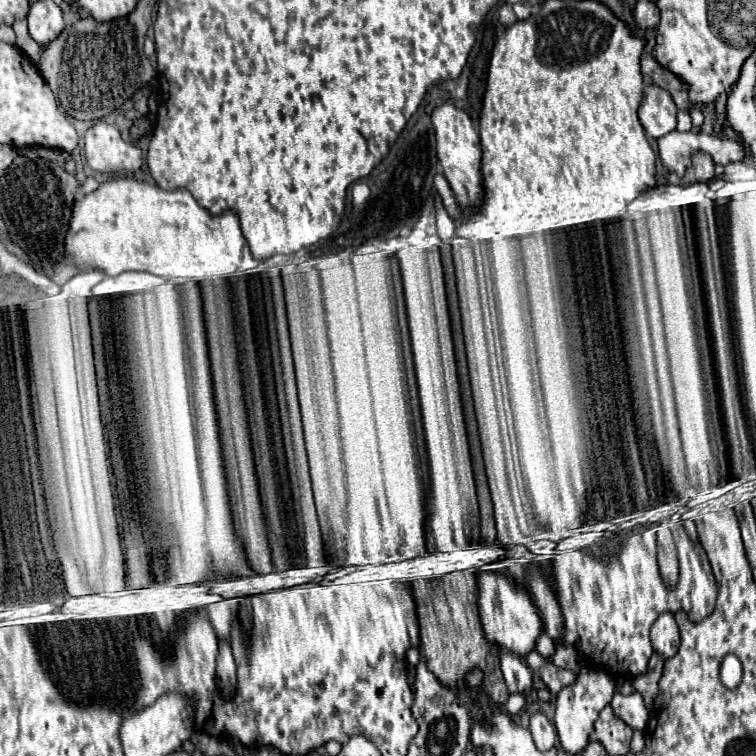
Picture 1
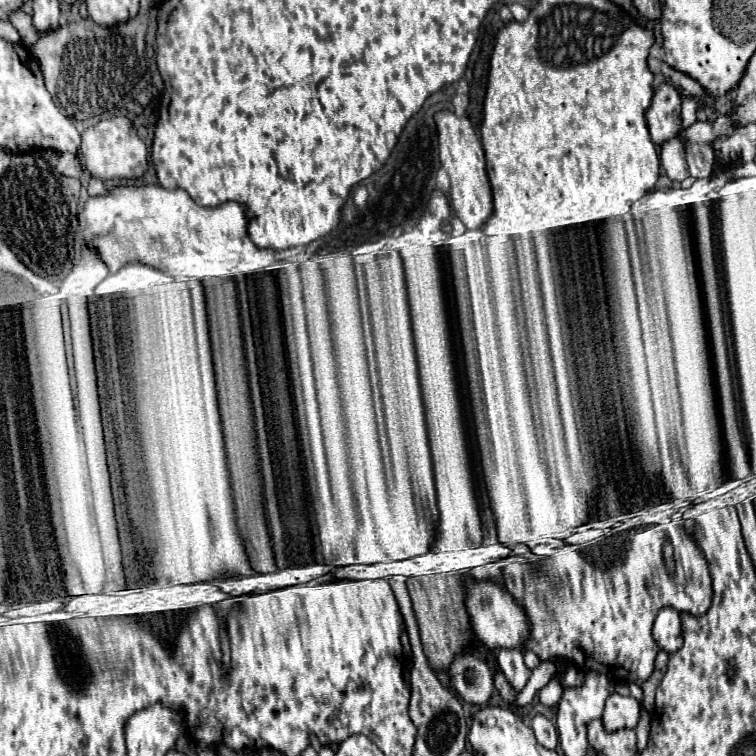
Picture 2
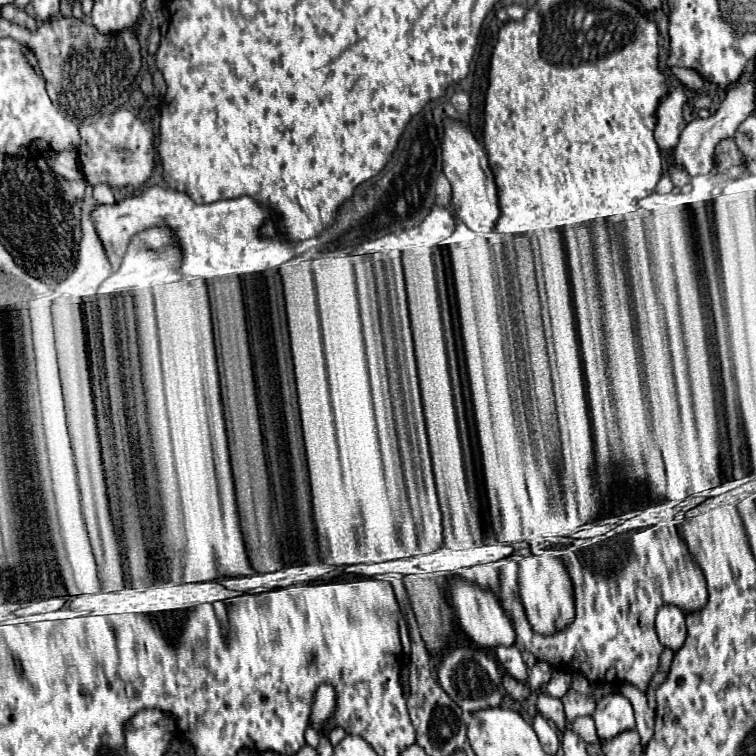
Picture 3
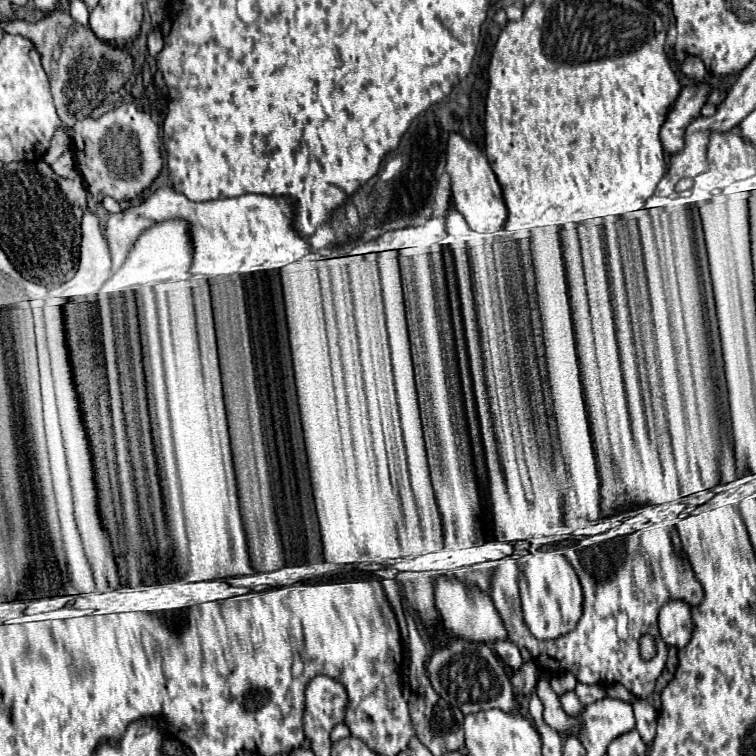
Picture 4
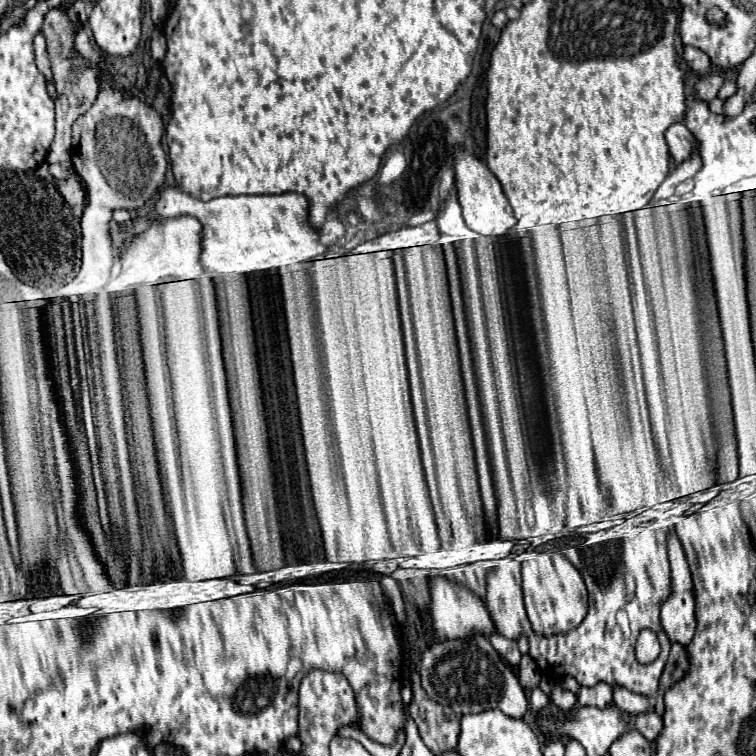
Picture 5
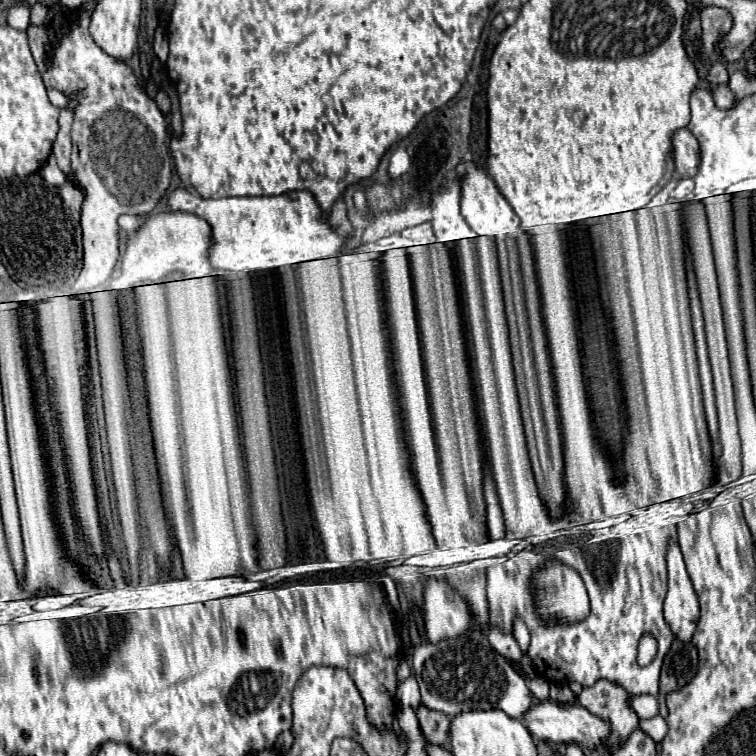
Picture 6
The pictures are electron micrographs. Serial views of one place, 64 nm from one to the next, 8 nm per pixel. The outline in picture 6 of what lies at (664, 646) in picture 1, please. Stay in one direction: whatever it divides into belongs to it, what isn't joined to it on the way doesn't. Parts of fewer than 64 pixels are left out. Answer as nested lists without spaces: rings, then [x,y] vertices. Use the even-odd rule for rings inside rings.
[[[674,542],[668,546],[668,596],[664,602],[664,616],[674,636],[680,640],[692,638],[700,616],[698,596],[688,578],[680,546]]]

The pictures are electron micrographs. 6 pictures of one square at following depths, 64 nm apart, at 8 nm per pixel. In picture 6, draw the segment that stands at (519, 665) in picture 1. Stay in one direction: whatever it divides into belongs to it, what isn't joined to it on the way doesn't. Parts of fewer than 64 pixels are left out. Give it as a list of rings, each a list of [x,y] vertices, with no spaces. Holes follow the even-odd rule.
[[[490,628],[490,632],[488,632],[488,642],[490,642],[492,648],[494,648],[496,652],[500,652],[506,660],[510,660],[510,662],[518,662],[518,660],[520,660],[520,656],[514,658],[514,654],[522,654],[522,650],[520,650],[520,646],[518,646],[518,642],[514,640],[512,634],[506,634],[506,632],[498,630],[498,628]]]

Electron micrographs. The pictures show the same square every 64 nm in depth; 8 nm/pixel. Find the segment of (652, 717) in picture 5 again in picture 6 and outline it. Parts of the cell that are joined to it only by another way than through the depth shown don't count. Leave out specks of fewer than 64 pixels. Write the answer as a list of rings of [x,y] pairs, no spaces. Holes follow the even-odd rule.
[[[654,716],[652,720],[640,722],[640,728],[644,732],[648,732],[656,742],[662,742],[664,736],[666,736],[666,732],[668,732],[668,722],[662,716]]]

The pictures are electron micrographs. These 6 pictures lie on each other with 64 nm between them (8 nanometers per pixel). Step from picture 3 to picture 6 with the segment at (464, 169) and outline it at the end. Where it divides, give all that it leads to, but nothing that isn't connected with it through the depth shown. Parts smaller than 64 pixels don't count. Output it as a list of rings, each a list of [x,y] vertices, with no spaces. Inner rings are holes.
[[[472,162],[468,164],[468,170],[464,174],[464,184],[462,184],[462,216],[466,218],[468,226],[476,232],[476,234],[484,234],[484,236],[510,236],[520,228],[520,218],[512,212],[510,204],[504,200],[504,196],[500,196],[494,180],[482,170],[476,168]]]

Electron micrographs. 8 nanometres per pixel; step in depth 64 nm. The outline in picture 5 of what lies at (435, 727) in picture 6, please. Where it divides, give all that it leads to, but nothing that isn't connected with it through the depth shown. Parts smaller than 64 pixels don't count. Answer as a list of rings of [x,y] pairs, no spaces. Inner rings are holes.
[[[412,672],[412,690],[414,698],[408,706],[408,712],[418,724],[424,744],[434,754],[454,750],[460,732],[460,716],[448,712],[448,708],[440,708],[440,704],[432,704],[432,700],[428,700],[426,692],[422,690],[416,672]]]

